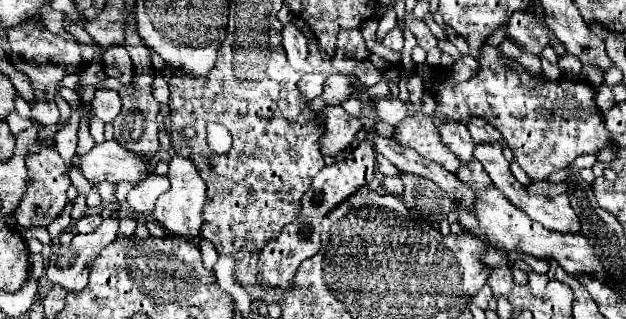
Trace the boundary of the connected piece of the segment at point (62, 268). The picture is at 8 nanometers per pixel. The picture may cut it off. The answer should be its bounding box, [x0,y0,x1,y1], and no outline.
[45,199,121,291]

